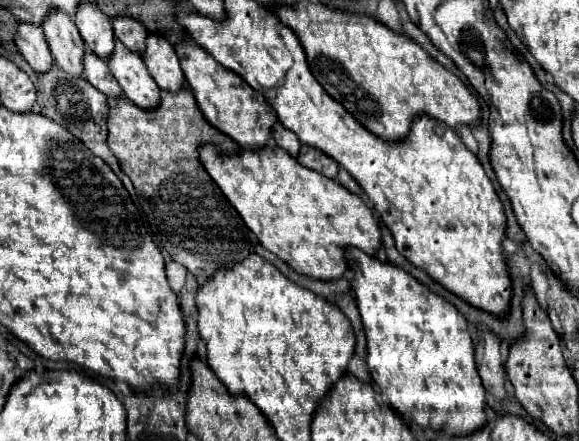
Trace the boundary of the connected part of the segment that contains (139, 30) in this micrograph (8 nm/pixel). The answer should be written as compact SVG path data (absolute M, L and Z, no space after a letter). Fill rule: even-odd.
M117 16L111 20L111 24L113 24L113 32L115 32L117 40L121 40L129 50L133 50L137 54L143 52L147 28L139 20L133 20L129 16Z

